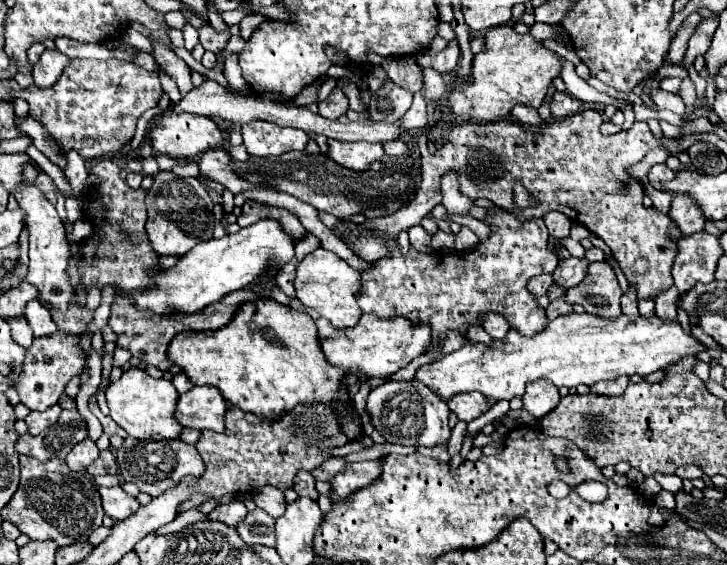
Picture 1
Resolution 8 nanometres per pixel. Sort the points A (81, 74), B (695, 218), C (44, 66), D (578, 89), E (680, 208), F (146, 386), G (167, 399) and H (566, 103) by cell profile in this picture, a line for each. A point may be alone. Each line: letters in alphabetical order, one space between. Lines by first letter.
A
B E
C
D
F G
H

